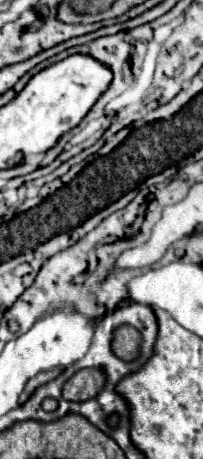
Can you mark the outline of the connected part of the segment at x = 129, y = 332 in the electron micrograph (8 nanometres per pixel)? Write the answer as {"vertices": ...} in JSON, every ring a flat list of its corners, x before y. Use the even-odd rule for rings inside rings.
{"vertices":[[122,326,122,328,118,328,114,332,112,350,122,360,134,360,140,354,140,342,142,342,142,336,140,336,140,332,136,328]]}

